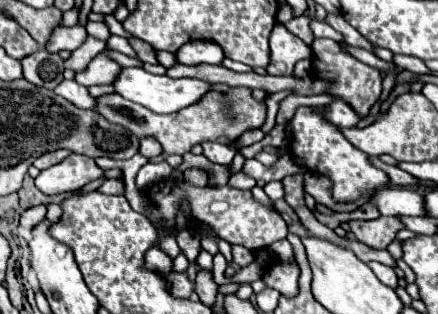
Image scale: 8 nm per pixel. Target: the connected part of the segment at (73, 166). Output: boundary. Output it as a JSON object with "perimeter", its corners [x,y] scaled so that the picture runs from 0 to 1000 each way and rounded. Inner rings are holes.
{"perimeter":[[[158,490],[144,516],[130,529],[116,529],[112,541],[98,541],[80,567],[80,592],[98,618],[139,618],[139,611],[176,611],[208,573],[221,573],[240,554],[212,503],[185,497],[185,490]]]}

